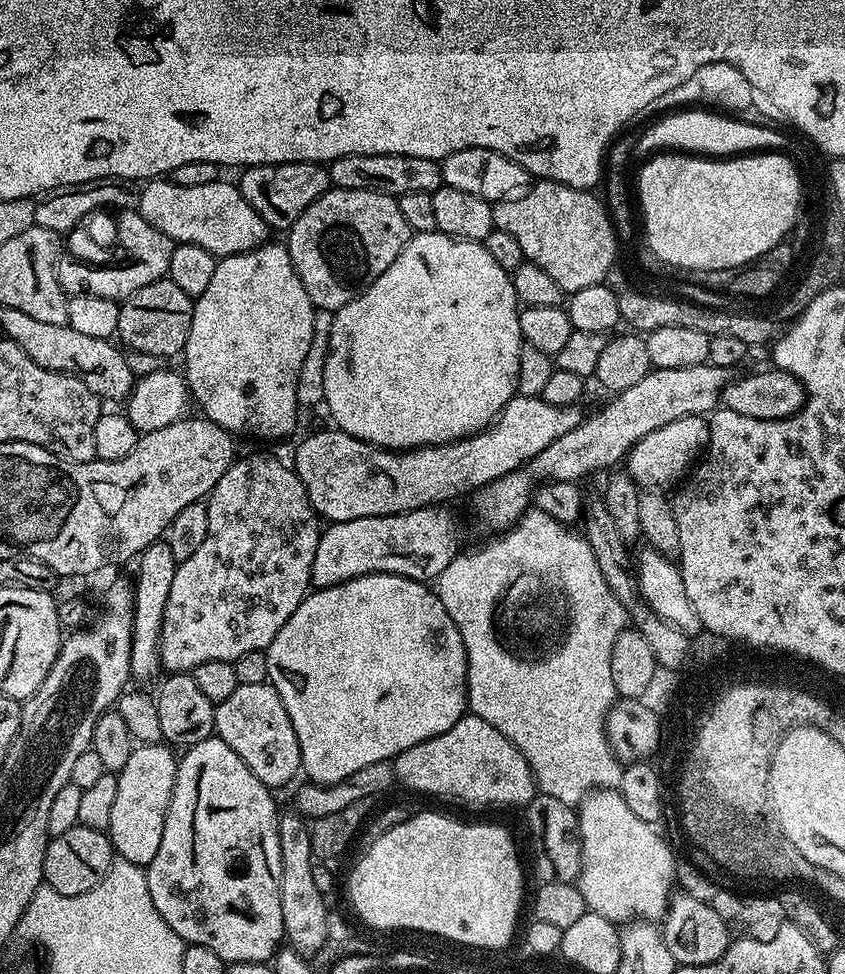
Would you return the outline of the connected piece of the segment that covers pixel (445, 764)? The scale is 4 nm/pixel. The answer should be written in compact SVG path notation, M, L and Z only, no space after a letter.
M465 714L446 734L438 734L418 746L410 746L402 754L394 757L394 776L412 792L425 792L428 796L464 796L468 804L520 804L527 806L538 794L536 780L532 777L526 758L490 722Z

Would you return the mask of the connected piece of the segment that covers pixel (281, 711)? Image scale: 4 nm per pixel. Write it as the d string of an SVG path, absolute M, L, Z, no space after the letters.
M239 684L221 704L216 705L215 735L219 736L246 766L268 788L279 790L297 775L301 775L300 747L298 734L294 734L294 722L290 722L290 714L286 714L286 706L282 706L282 698L271 684L246 686Z

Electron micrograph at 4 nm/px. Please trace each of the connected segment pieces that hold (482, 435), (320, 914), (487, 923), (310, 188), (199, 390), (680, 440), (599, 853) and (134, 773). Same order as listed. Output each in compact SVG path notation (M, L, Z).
M539 396L512 397L501 410L499 416L481 432L475 432L466 440L455 440L449 444L431 444L425 448L393 450L379 448L362 442L350 434L339 430L316 432L308 436L296 448L294 467L316 515L328 522L346 522L354 518L371 516L397 516L403 512L413 512L419 508L444 506L447 500L456 500L459 496L467 497L476 489L497 480L507 472L513 472L529 464L550 442L558 442L562 434L570 434L574 426L581 424L586 416L575 404L570 406L550 406L550 402Z
M289 810L280 816L278 826L280 853L282 854L282 874L280 875L280 893L282 894L282 918L284 919L284 935L287 943L308 958L313 955L316 944L322 946L328 941L328 904L326 896L318 892L314 883L312 865L314 857L310 846L310 828L305 817Z
M440 812L409 815L398 826L386 830L367 845L348 882L352 885L352 904L372 928L423 928L433 934L469 940L480 945L511 941L514 922L520 916L520 885L524 872L512 836L500 824L467 824Z
M290 162L289 164L255 164L253 168L245 168L239 173L238 187L242 198L258 210L269 229L287 230L292 223L313 204L322 194L332 187L327 167L320 162Z
M265 242L259 248L249 252L239 252L233 256L226 256L216 261L216 269L212 281L207 284L206 291L201 296L195 297L192 306L192 321L190 322L190 334L186 338L186 346L182 353L184 368L182 375L188 381L188 391L201 413L210 422L222 426L222 430L233 434L241 432L244 436L257 436L260 440L280 440L288 436L296 428L296 412L298 405L298 374L302 374L302 362L306 359L306 353L310 350L310 342L314 338L314 318L316 309L310 302L310 294L306 294L306 286L302 286L302 278L294 270L294 262L290 258L287 247L283 243L272 244Z
M704 416L678 418L646 434L646 438L639 440L629 450L626 457L626 471L641 489L664 490L667 489L667 484L672 484L677 479L676 484L697 463L698 457L707 447L708 420Z
M616 788L593 790L580 801L576 814L580 827L580 874L578 887L586 902L589 912L596 912L602 918L612 921L617 926L629 922L646 920L656 922L667 912L674 895L672 883L676 880L676 860L672 857L673 845L663 840L653 825L642 822L638 814L626 806L626 798Z
M155 743L133 747L126 766L115 773L118 791L106 829L115 855L141 866L147 866L158 854L158 846L162 846L162 830L176 781L177 753L172 753L175 751L167 743Z

